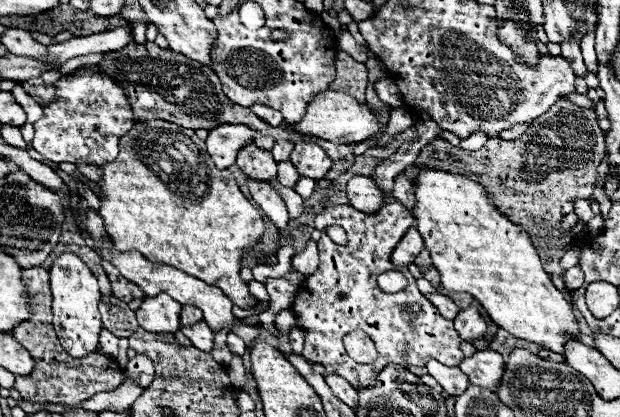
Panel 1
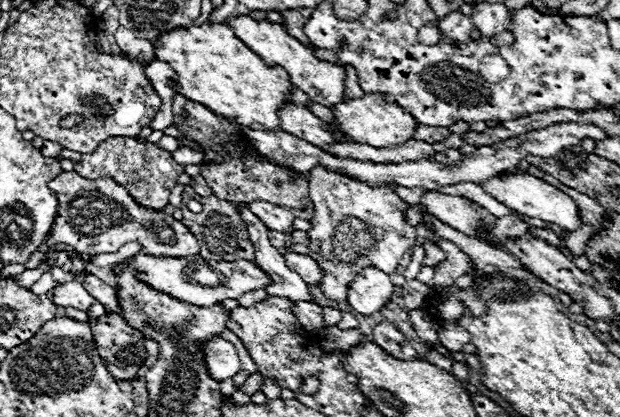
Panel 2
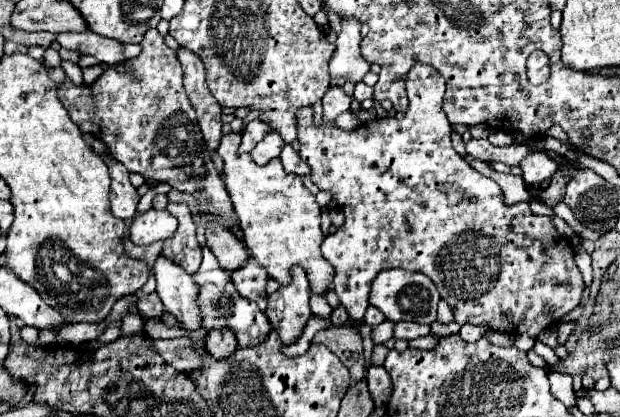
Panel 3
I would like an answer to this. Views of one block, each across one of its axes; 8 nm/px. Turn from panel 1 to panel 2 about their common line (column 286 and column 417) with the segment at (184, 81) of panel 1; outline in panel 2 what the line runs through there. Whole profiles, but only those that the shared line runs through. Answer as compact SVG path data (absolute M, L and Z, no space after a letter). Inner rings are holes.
M420 124L416 128L416 132L414 132L414 138L416 140L424 140L428 144L442 142L448 136L450 136L450 130L448 128L430 128L430 126L420 126Z

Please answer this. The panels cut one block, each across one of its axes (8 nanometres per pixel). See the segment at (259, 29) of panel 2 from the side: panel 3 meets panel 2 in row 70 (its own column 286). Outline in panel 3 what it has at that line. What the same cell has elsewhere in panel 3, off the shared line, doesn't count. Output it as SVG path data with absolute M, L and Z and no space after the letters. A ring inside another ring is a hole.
M292 268L292 284L282 286L278 292L268 296L266 316L272 328L280 334L284 344L294 344L310 320L310 286L304 270Z

